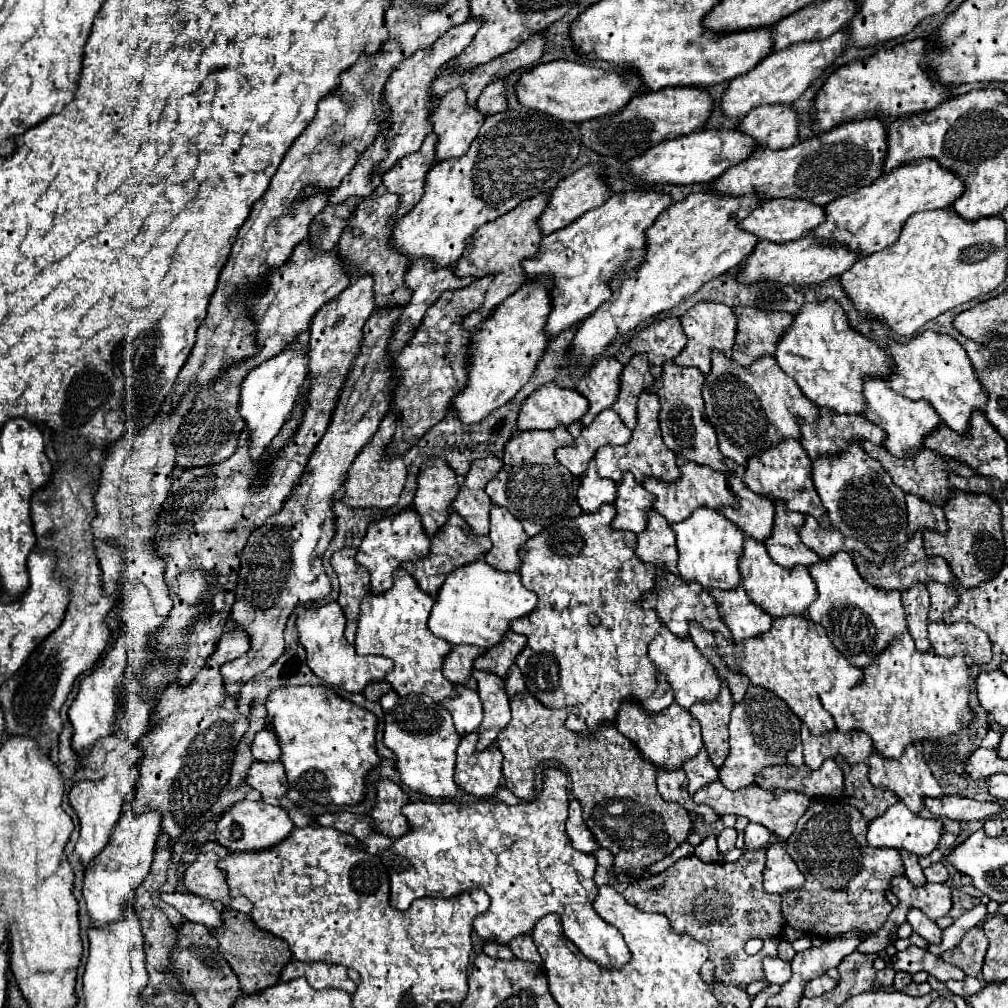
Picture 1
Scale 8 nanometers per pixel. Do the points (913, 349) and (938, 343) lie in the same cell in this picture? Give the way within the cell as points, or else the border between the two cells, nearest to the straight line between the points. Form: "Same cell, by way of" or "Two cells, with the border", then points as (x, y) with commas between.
Same cell, by way of (925, 344)

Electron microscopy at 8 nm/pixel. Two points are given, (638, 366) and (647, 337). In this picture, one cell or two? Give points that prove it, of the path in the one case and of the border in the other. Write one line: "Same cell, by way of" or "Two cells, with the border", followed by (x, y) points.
Two cells, with the border (624, 365), (630, 361), (634, 354), (643, 352), (647, 355), (652, 376), (656, 379)

